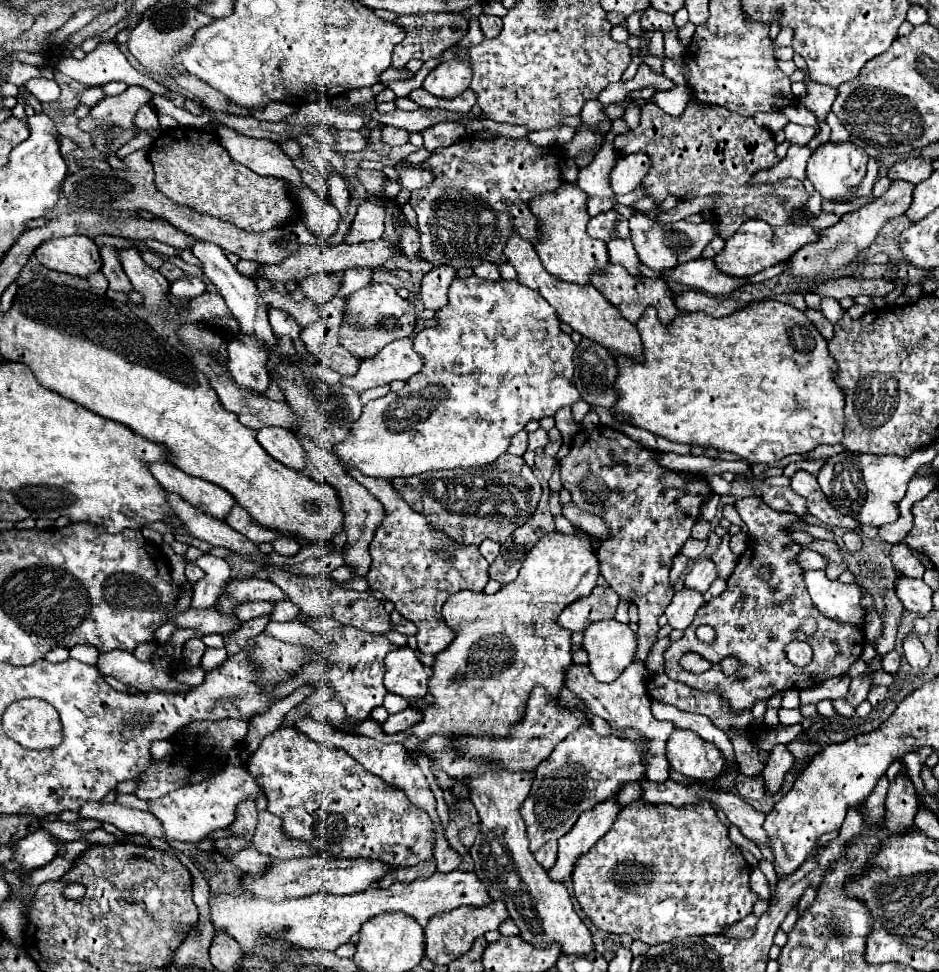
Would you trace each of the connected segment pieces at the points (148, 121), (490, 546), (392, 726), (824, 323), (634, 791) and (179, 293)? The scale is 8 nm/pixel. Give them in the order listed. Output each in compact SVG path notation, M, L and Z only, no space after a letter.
M146 104L142 106L136 116L134 116L134 126L142 128L142 130L160 130L160 124L158 124L158 116L156 112Z
M484 540L484 542L480 544L480 554L482 554L488 562L494 562L494 560L496 560L498 550L500 550L500 544L498 544L498 542L492 542L492 540Z
M406 708L402 710L400 714L394 714L394 716L388 716L388 720L380 726L382 728L382 734L386 736L394 736L394 734L402 734L406 728L410 728L412 724L420 722L422 720L422 712L414 710L414 708Z
M808 308L808 310L806 310L806 316L808 316L810 322L814 322L814 326L820 330L820 334L822 334L826 340L832 338L832 322L830 322L822 312Z
M630 782L630 784L626 784L626 786L622 786L622 790L620 790L620 804L622 806L626 806L626 804L630 804L630 802L634 802L634 800L638 800L640 796L642 796L642 786L640 786L640 782Z
M180 278L170 284L170 294L174 294L178 300L186 302L206 292L206 284L200 278Z

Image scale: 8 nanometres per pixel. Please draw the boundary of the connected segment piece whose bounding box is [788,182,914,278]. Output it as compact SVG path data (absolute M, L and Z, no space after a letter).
M892 182L890 190L886 194L882 194L874 202L866 204L864 208L842 216L836 226L826 228L826 230L820 232L818 242L812 242L812 244L804 246L800 252L796 252L790 260L790 270L788 272L792 272L794 276L814 278L818 274L832 274L832 272L840 270L842 266L850 264L858 252L862 252L864 248L868 248L874 242L878 230L886 224L886 220L890 216L896 218L896 216L904 214L910 208L912 192L914 192L914 186L910 182Z

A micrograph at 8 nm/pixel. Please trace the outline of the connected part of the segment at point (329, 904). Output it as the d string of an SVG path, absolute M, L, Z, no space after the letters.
M454 870L450 874L432 874L428 878L416 878L410 884L392 884L390 888L368 888L350 896L330 896L330 894L312 894L304 898L292 898L284 902L268 902L262 898L252 898L250 894L240 896L214 896L210 902L212 922L216 930L228 932L238 940L242 950L250 950L266 934L284 938L286 942L302 948L316 948L334 952L338 946L350 942L350 938L362 928L362 924L384 912L406 912L420 926L426 926L434 914L450 912L458 906L486 906L492 898L486 886L474 872Z

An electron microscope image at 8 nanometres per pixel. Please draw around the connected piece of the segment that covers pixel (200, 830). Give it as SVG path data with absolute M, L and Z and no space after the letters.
M226 764L218 774L202 780L200 784L190 784L158 800L150 800L150 812L162 822L168 840L196 843L208 838L210 832L230 826L236 816L236 806L244 800L256 800L260 794L262 788L246 766Z

